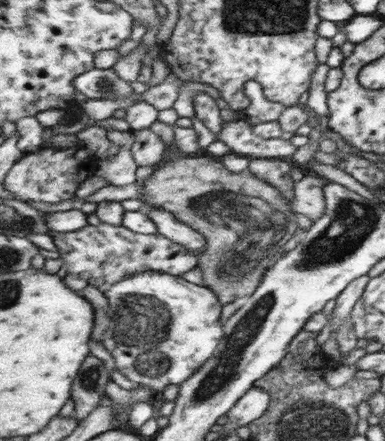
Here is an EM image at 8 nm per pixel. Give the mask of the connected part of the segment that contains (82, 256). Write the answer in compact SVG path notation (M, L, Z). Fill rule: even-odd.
M101 222L96 226L87 225L75 232L52 232L51 237L68 272L82 276L93 287L112 285L149 269L183 276L199 266L200 262L200 256L196 252L161 233L139 234L123 225Z

